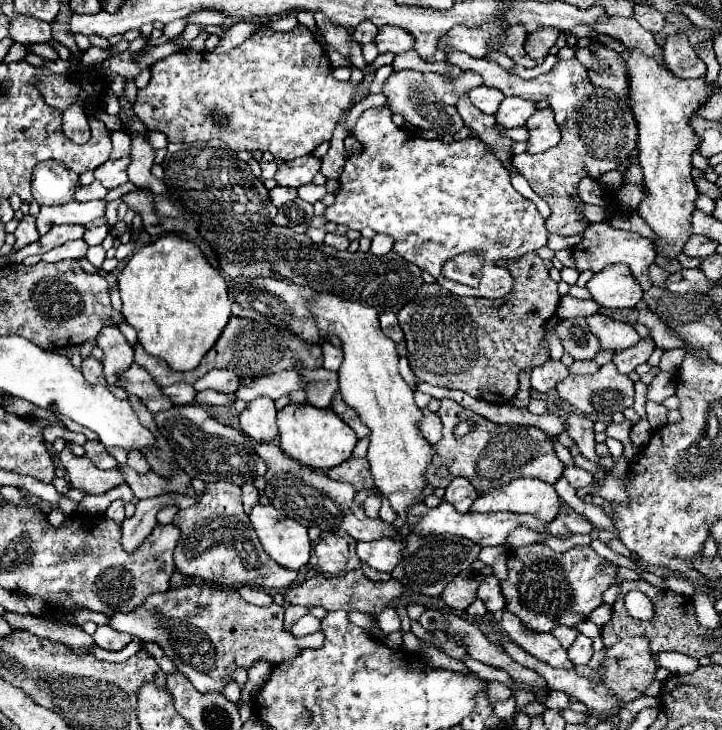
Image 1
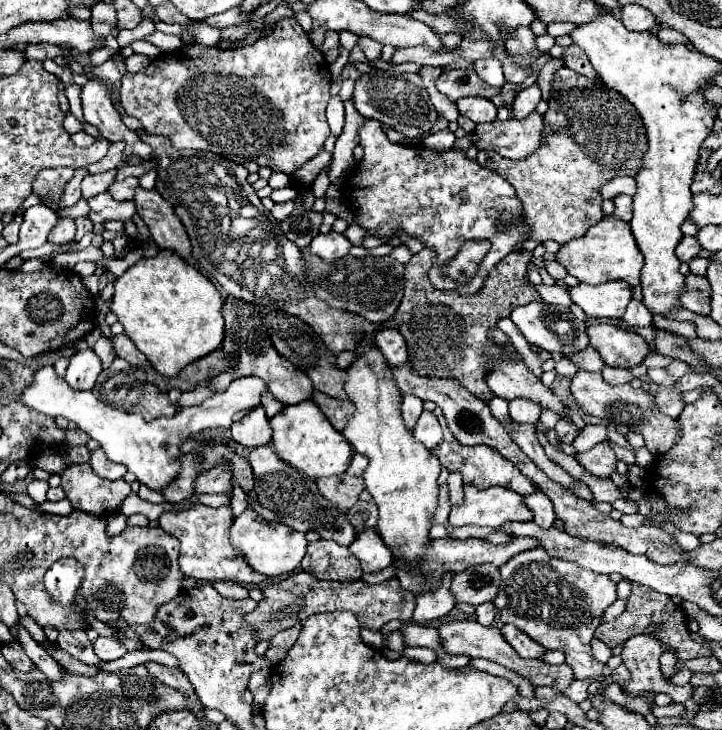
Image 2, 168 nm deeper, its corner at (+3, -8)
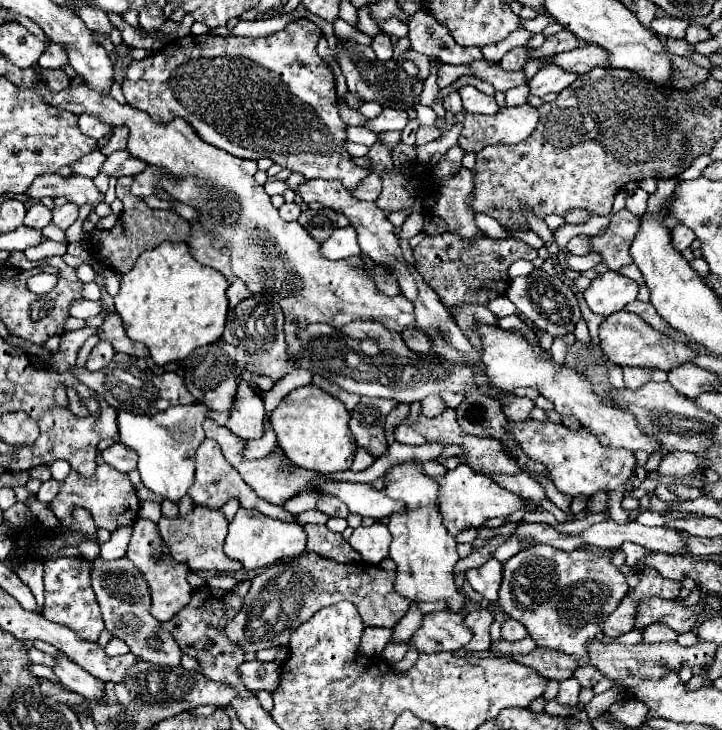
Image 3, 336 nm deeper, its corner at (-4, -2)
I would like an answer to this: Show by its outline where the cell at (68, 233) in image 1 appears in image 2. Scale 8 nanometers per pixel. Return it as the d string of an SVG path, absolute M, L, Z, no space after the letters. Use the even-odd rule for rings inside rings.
M61 219L49 233L49 243L69 243L75 239L75 221L73 219Z

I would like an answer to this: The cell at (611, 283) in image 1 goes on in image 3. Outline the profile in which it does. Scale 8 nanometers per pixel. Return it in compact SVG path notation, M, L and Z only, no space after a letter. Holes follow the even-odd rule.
M616 271L602 273L584 291L584 299L590 311L602 317L622 311L628 303L636 299L636 295L638 295L638 283L624 275L618 275Z

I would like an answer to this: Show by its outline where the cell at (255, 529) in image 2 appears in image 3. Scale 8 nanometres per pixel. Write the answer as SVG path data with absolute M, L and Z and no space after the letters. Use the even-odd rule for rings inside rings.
M238 509L234 519L230 521L230 531L224 541L224 553L230 559L240 561L244 565L244 569L270 567L272 563L276 563L282 557L296 557L296 555L304 553L304 549L306 549L306 533L304 533L302 525L264 517L262 513L252 511L252 509L248 509L248 511Z

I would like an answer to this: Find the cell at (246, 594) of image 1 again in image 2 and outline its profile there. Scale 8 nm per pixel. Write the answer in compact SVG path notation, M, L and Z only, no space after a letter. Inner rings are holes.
M213 583L213 587L223 595L223 597L229 597L229 599L245 599L249 597L249 589L247 587L241 587L237 583Z

